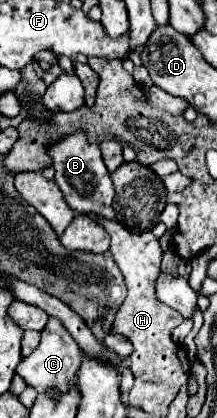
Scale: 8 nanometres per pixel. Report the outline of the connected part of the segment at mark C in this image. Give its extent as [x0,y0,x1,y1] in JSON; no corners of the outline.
[17,318,83,392]

